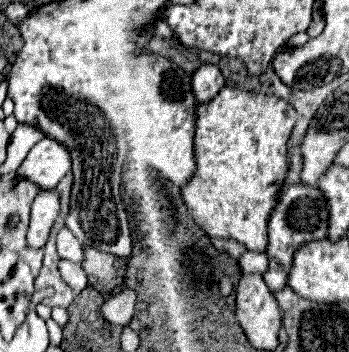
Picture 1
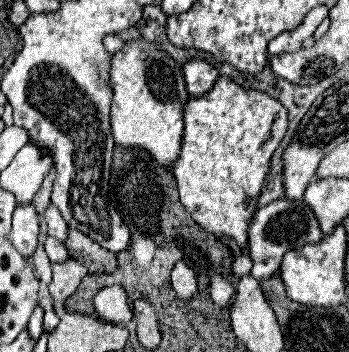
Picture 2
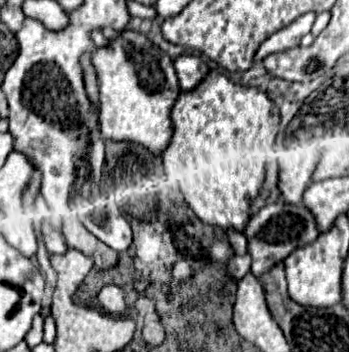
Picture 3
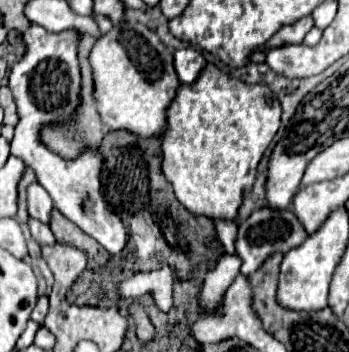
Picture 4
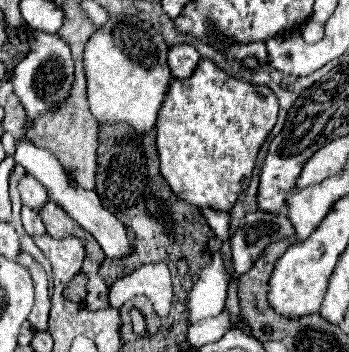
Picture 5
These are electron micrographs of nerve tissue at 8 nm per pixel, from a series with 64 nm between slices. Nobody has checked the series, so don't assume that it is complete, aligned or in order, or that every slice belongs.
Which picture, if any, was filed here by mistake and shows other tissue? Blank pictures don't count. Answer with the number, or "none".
none

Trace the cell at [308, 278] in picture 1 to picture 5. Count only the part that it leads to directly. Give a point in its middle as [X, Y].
[298, 287]

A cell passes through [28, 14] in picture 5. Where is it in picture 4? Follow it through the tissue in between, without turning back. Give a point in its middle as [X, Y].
[53, 13]

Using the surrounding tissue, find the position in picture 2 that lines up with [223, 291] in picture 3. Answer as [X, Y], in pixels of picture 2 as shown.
[219, 292]

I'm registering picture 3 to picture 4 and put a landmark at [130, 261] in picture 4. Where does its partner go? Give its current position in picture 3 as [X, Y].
[134, 260]

